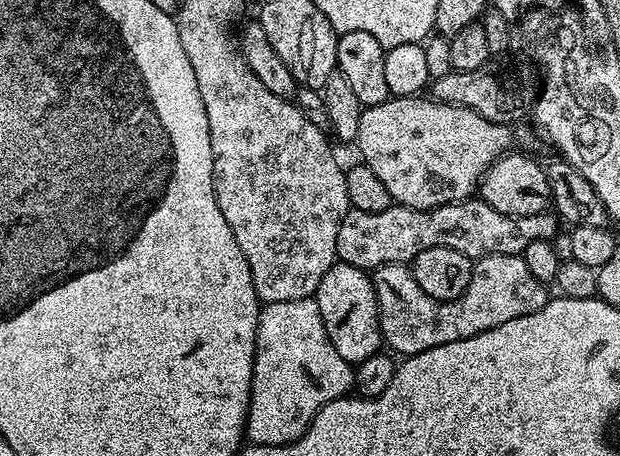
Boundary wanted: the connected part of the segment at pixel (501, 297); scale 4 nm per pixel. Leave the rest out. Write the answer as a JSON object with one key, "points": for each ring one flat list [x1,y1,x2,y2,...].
{"points":[[489,254,474,262,472,280,464,292,451,302,438,302,420,284,416,284,411,267,406,264,388,264,372,272,372,281,378,301,378,323,385,345,395,355,419,354,433,346,452,344,452,340,468,340,488,328,500,328,508,320,528,316,548,301,547,283,536,280,528,272,528,264,516,254]]}

